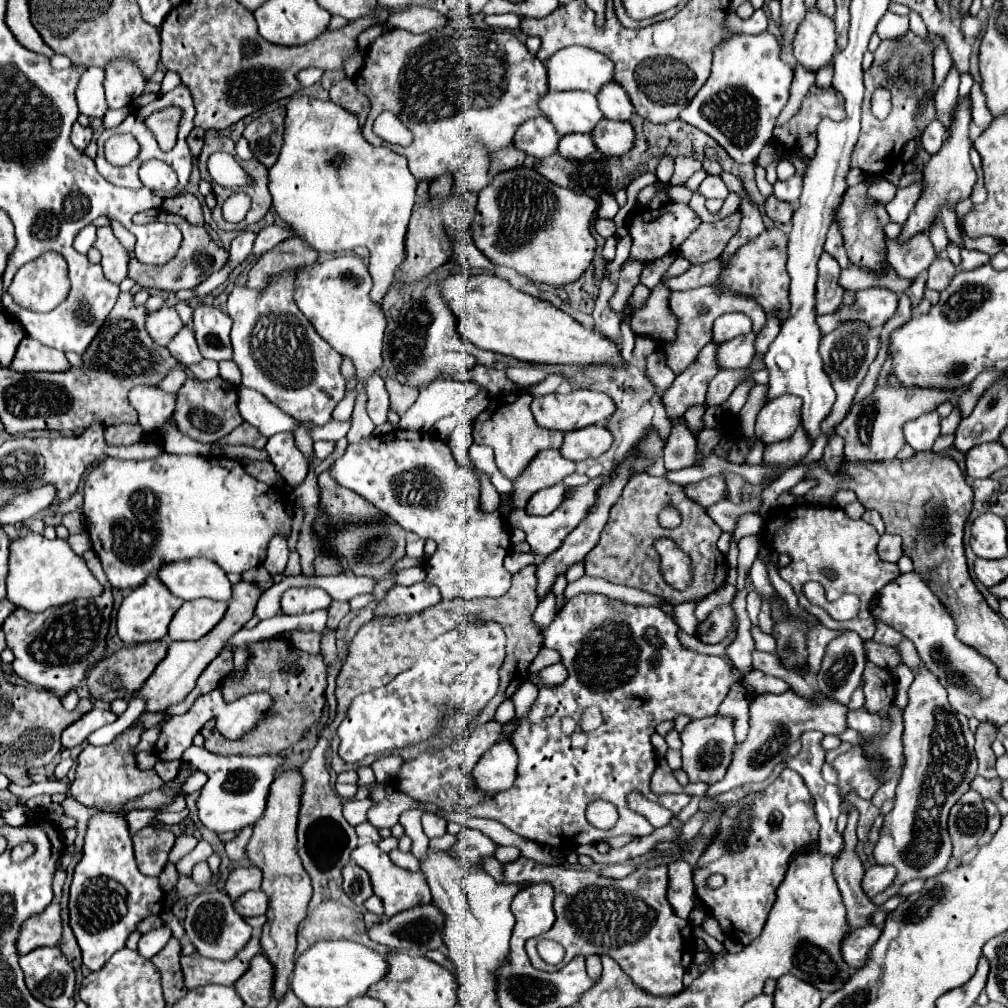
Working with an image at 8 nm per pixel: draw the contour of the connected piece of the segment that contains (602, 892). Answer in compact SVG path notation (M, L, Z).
M522 856L516 864L506 864L506 882L522 880L530 880L534 884L550 882L556 890L556 924L540 938L548 938L564 946L566 956L562 964L578 954L608 954L646 994L666 996L682 992L682 976L692 964L692 952L688 952L690 924L674 916L666 900L666 866L640 868L622 880L612 880L590 870L548 868Z

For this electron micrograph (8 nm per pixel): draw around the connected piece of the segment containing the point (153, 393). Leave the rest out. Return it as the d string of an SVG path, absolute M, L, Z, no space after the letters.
M136 386L128 394L146 434L156 434L176 408L176 394L158 386Z

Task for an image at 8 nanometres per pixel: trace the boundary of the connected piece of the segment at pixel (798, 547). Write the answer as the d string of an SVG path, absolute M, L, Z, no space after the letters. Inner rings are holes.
M796 504L788 508L780 516L770 516L764 528L764 544L776 554L788 554L792 558L790 566L780 568L780 576L794 588L798 602L804 610L818 616L820 622L830 630L854 630L862 640L872 640L876 632L876 618L870 612L870 602L874 596L892 580L898 578L898 564L882 562L876 554L876 544L880 536L878 532L866 524L864 520L852 520L838 506L808 506ZM826 572L832 572L834 578L828 578ZM808 580L816 580L826 590L826 600L834 602L846 592L856 592L860 598L860 612L856 618L848 622L838 622L828 616L820 606L812 606L802 594L802 584Z

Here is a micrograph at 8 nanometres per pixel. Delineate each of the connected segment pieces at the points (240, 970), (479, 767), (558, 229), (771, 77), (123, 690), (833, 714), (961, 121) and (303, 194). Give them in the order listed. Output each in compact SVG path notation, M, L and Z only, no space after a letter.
M252 936L248 944L232 958L232 960L210 960L200 956L198 952L182 958L184 984L188 990L206 984L224 984L232 986L246 970L250 960L260 952L260 938Z
M506 724L504 738L498 744L494 744L480 758L480 762L476 764L476 768L472 772L476 784L486 794L496 794L496 792L506 790L514 784L518 756L516 756L516 750L512 748L512 744L506 740L510 730L512 730L512 724Z
M516 168L498 174L486 188L480 190L476 214L470 228L476 246L492 264L512 268L536 284L564 286L576 282L592 266L596 240L590 232L590 220L596 208L598 202L594 198L568 188L560 188L530 168Z
M762 32L756 36L736 34L728 36L714 48L712 58L712 72L706 80L706 84L698 90L698 94L692 98L692 102L680 112L680 120L688 122L690 126L696 126L698 130L712 136L726 152L728 156L738 164L750 164L758 158L760 150L770 142L772 130L776 124L776 118L780 116L782 108L788 102L788 90L792 82L792 66L786 64L780 58L780 42L772 32Z
M156 640L156 642L140 642L134 646L124 646L118 652L114 652L112 656L100 660L88 676L88 690L90 696L96 700L106 700L112 702L116 698L130 698L134 692L138 692L138 688L142 688L142 684L150 678L150 674L154 672L154 668L158 666L160 660L164 660L168 652L168 644L164 640Z
M788 690L784 694L762 694L762 696L752 698L748 738L742 746L736 746L734 760L728 766L726 776L708 788L706 802L714 804L716 796L720 796L722 792L728 792L736 786L742 786L746 782L766 780L770 776L770 772L774 770L774 766L788 756L786 746L790 746L794 740L798 740L798 736L802 732L820 730L824 734L836 734L836 736L842 734L848 728L846 712L848 712L848 708L844 704L824 696L822 692L818 692L816 698L798 696L794 690Z
M960 102L958 112L956 112L956 120L952 124L952 132L948 134L948 138L946 138L944 146L940 148L940 152L934 154L932 160L924 168L924 182L926 182L924 194L918 200L918 204L916 204L914 212L910 214L910 218L904 222L904 230L902 230L898 240L908 240L908 236L914 236L914 232L928 230L928 226L938 218L938 214L930 214L930 212L938 212L940 204L954 206L958 200L964 200L964 198L970 196L972 186L976 182L976 172L974 172L974 168L970 164L970 156L968 156L968 152L972 148L972 142L968 138L968 122L970 122L970 116L964 110L964 104Z
M308 96L292 98L286 104L284 144L268 176L274 210L318 252L342 252L352 250L354 246L366 246L370 250L370 274L374 280L370 298L378 306L394 282L396 268L404 260L404 234L416 202L416 186L418 180L410 174L406 158L388 148L370 146L358 128L358 118L348 110L330 100L322 102Z

